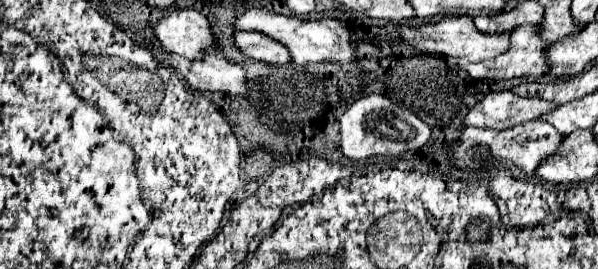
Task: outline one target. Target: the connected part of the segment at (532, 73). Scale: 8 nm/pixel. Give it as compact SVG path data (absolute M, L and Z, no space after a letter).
M521 25L519 29L511 31L511 49L507 49L507 53L501 53L499 57L493 57L491 61L479 61L479 63L457 59L457 65L465 69L473 79L499 81L499 79L515 79L515 77L541 77L547 73L547 63L543 59L545 47L547 43L541 41L537 35L537 25Z

